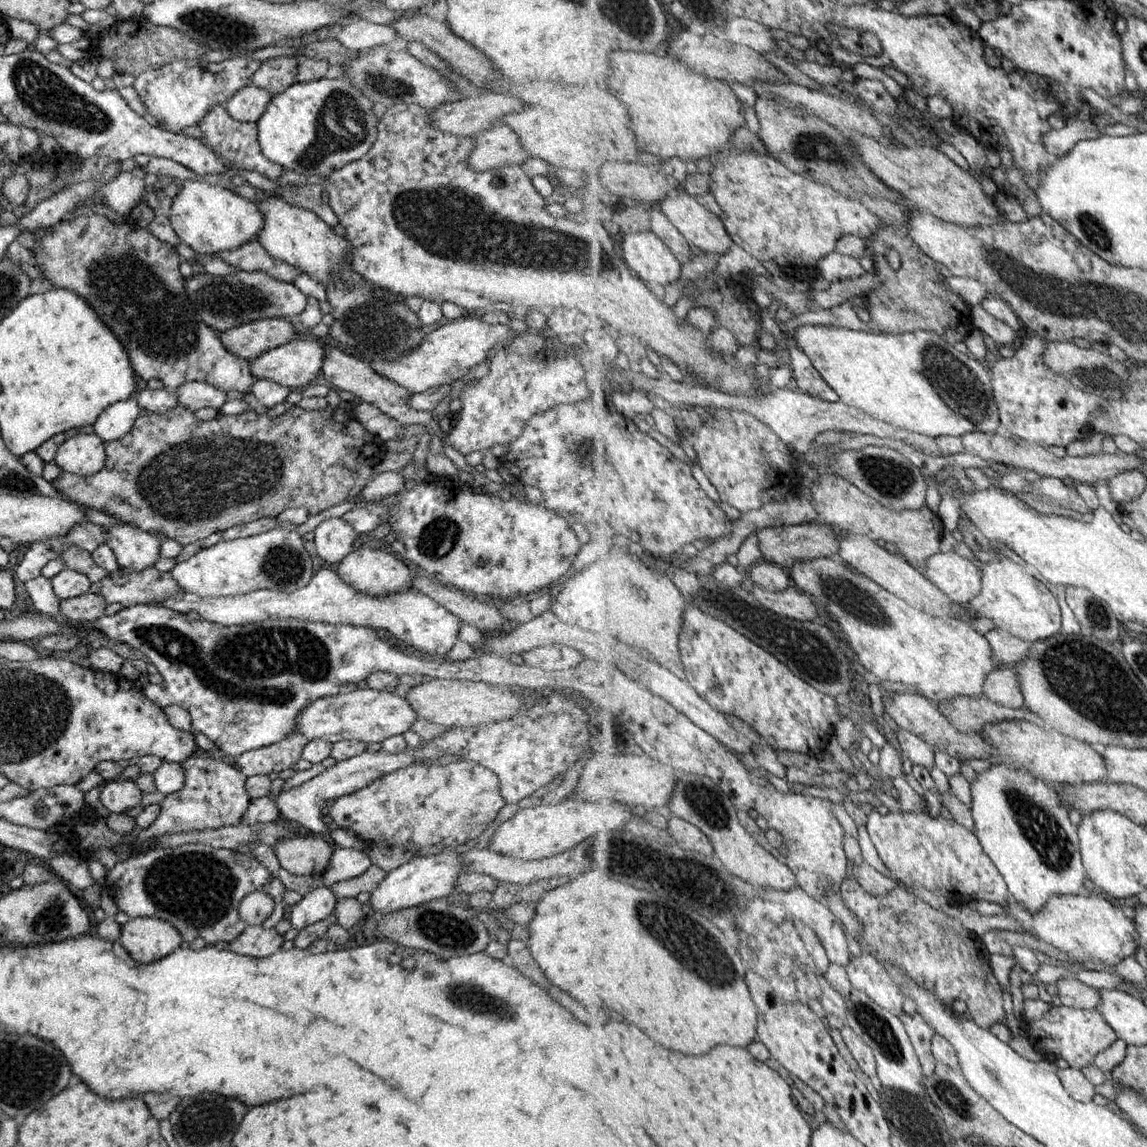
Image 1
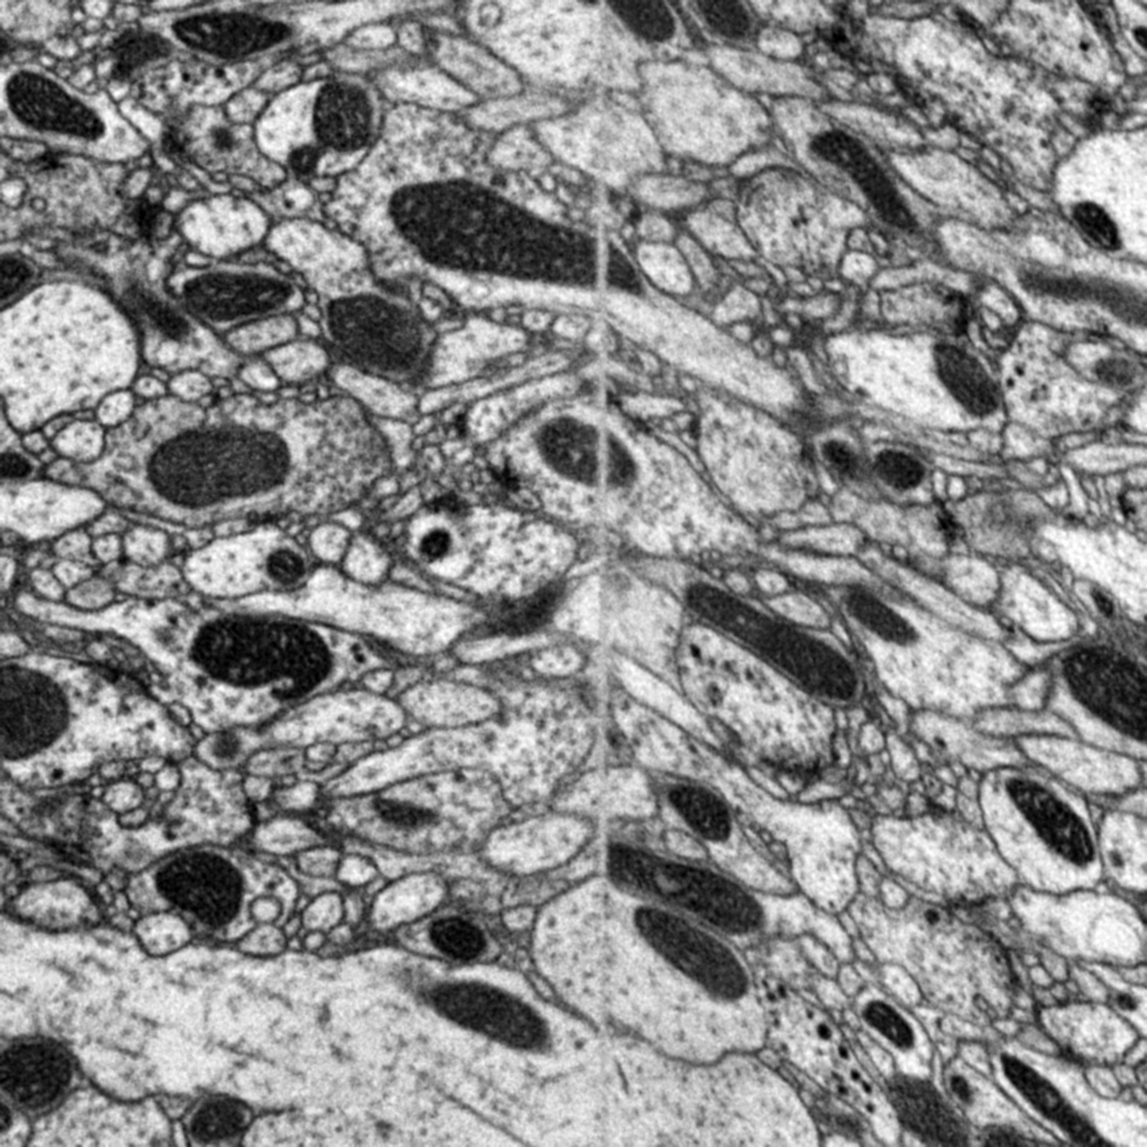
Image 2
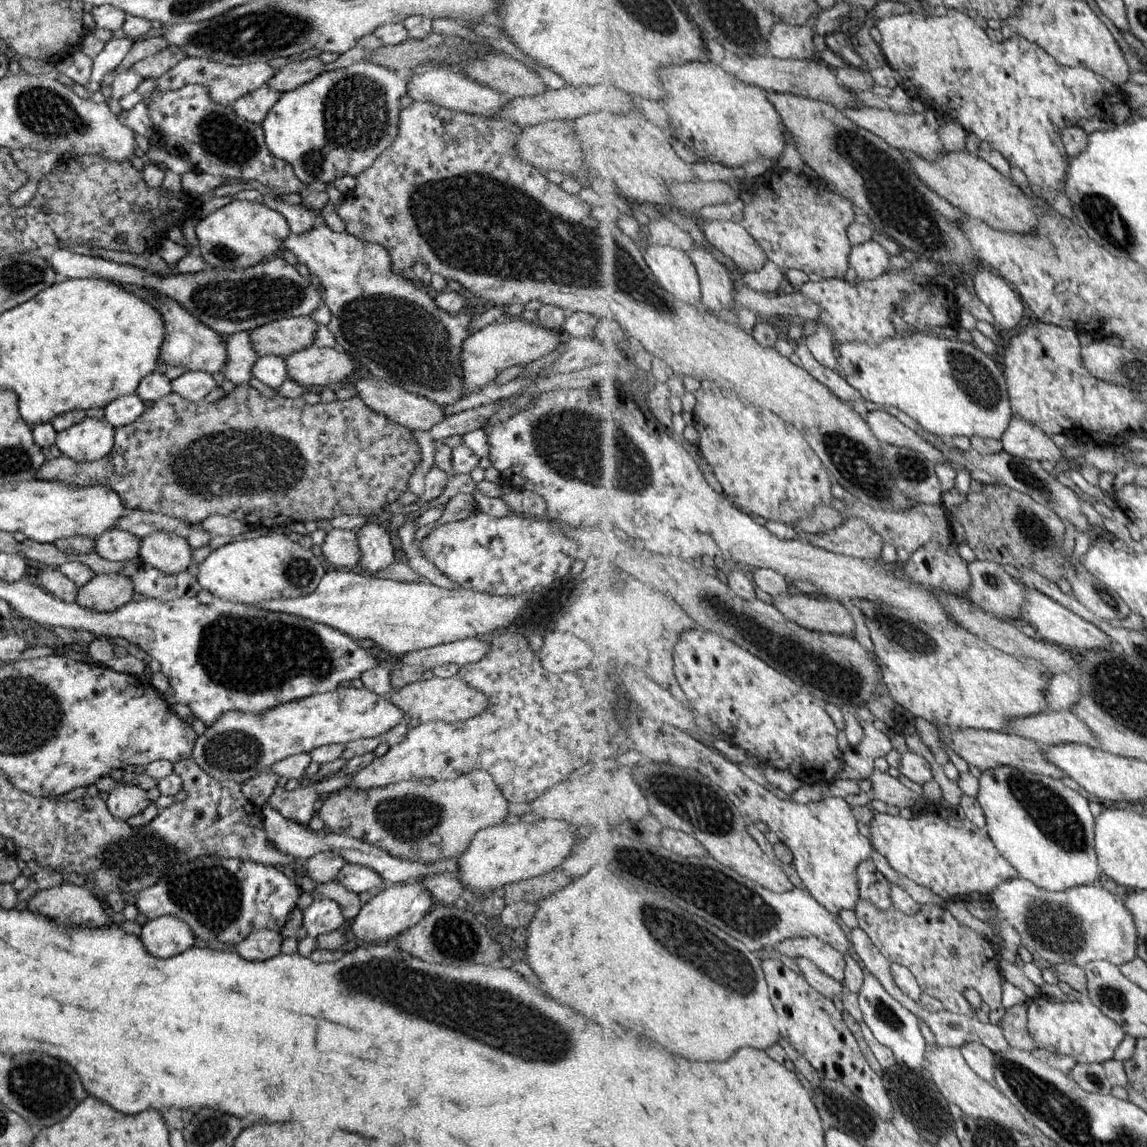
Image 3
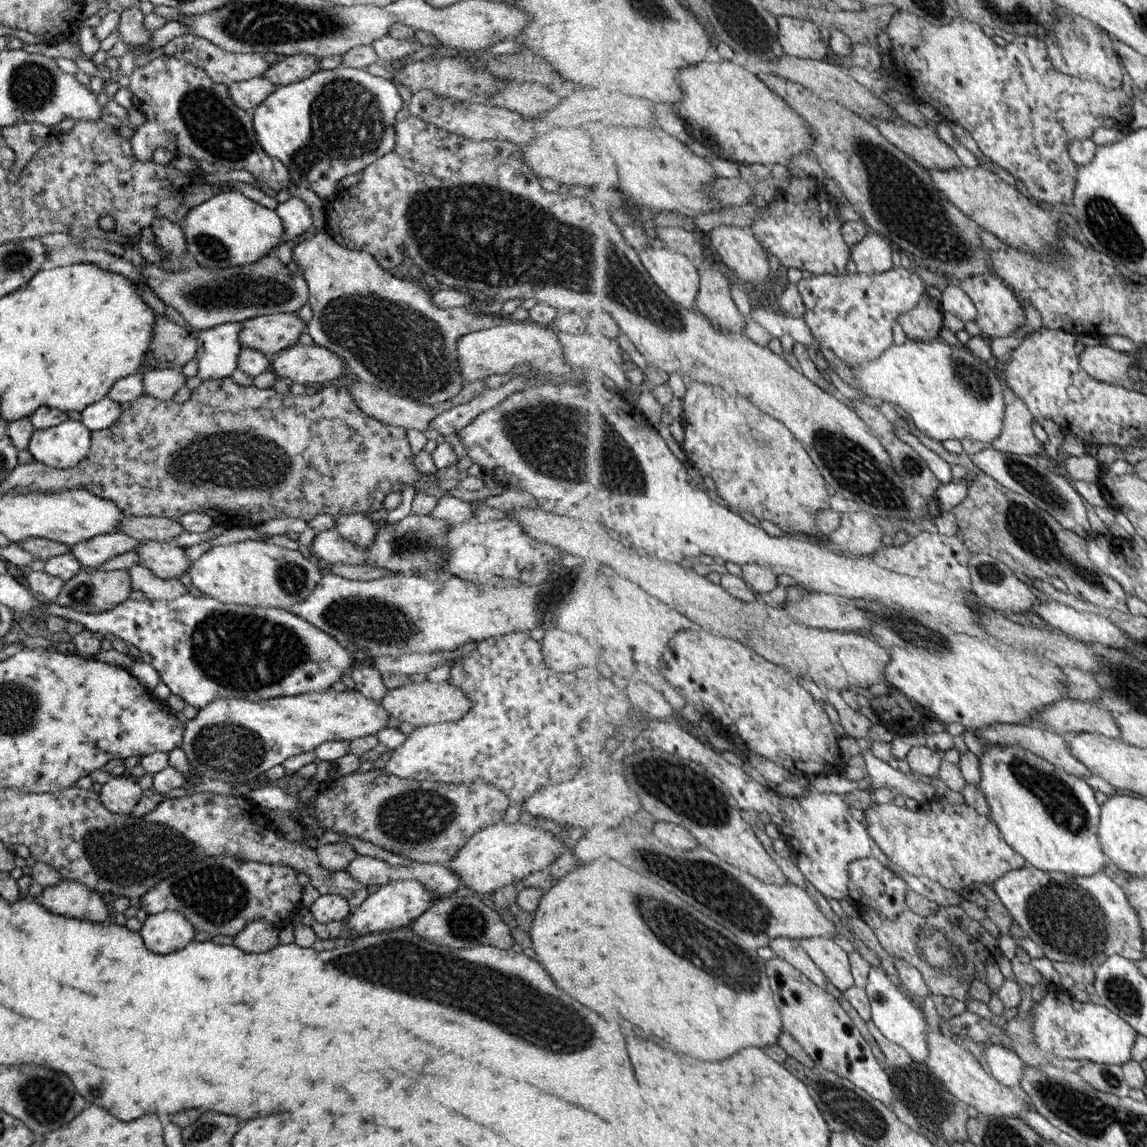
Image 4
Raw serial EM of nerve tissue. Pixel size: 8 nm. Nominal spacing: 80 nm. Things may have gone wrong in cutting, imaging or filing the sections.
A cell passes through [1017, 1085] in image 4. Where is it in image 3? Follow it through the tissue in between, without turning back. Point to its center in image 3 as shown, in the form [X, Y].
[982, 1061]

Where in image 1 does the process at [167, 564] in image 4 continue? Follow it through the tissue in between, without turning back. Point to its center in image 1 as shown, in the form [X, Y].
[137, 551]

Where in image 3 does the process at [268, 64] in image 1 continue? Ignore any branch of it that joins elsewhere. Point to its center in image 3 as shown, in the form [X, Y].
[298, 73]

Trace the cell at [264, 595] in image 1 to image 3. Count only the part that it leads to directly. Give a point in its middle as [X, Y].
[403, 617]

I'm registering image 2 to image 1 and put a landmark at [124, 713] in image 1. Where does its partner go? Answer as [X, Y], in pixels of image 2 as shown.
[124, 712]

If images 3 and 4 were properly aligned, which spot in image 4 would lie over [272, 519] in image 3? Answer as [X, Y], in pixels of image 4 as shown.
[251, 518]

